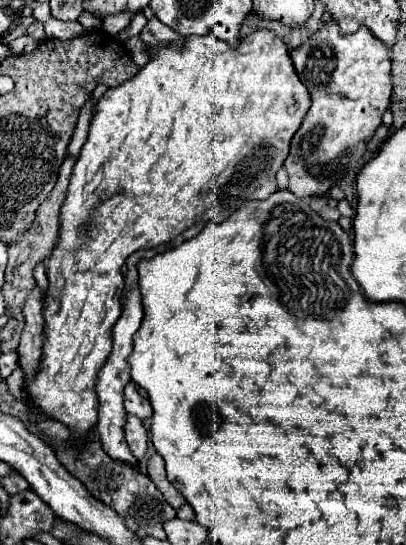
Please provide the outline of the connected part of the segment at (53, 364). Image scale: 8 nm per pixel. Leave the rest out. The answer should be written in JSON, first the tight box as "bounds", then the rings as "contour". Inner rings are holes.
{"bounds":[27,29,311,445],"contour":[[[255,29],[253,33],[249,33],[247,37],[239,39],[239,43],[233,47],[229,43],[223,43],[221,39],[217,39],[215,35],[189,35],[183,37],[183,45],[175,45],[171,47],[171,43],[167,45],[147,45],[147,55],[149,61],[139,69],[139,73],[135,77],[131,77],[129,81],[125,81],[119,87],[107,89],[103,93],[103,97],[97,103],[97,113],[91,119],[91,127],[89,127],[89,137],[81,149],[81,155],[73,167],[73,177],[69,183],[69,191],[67,191],[67,203],[63,203],[63,211],[61,211],[61,229],[59,229],[59,241],[57,247],[51,253],[49,259],[49,267],[47,267],[47,277],[49,277],[49,291],[55,291],[55,283],[57,283],[57,273],[63,275],[65,285],[59,291],[59,297],[47,297],[45,299],[45,345],[43,345],[43,363],[41,363],[41,371],[35,375],[33,383],[27,385],[27,393],[33,397],[35,405],[41,407],[43,413],[59,419],[61,423],[65,423],[67,427],[71,427],[71,431],[75,433],[75,445],[81,445],[85,441],[87,431],[91,431],[91,427],[97,423],[97,407],[99,407],[99,397],[95,395],[95,385],[97,385],[97,375],[101,371],[101,367],[105,365],[109,353],[111,353],[111,331],[113,325],[117,323],[119,315],[121,315],[121,293],[125,289],[125,279],[121,275],[121,267],[125,265],[127,257],[131,253],[135,253],[137,249],[145,249],[145,247],[155,247],[161,243],[167,243],[175,237],[179,237],[185,229],[189,229],[195,223],[201,221],[215,221],[229,217],[231,213],[235,213],[239,209],[241,203],[251,201],[251,199],[267,199],[269,195],[273,195],[275,191],[279,191],[277,187],[277,171],[283,167],[287,155],[289,155],[289,145],[293,135],[297,133],[297,129],[303,123],[305,113],[311,107],[311,97],[307,87],[299,81],[299,75],[295,71],[295,65],[291,61],[291,53],[289,47],[279,39],[279,35],[271,29]],[[103,165],[103,181],[97,187],[97,191],[93,191],[91,195],[85,197],[85,185],[93,179],[95,171]]]}

